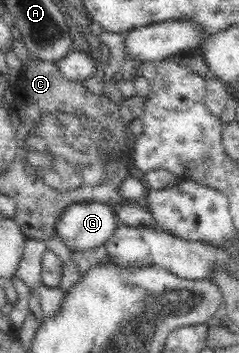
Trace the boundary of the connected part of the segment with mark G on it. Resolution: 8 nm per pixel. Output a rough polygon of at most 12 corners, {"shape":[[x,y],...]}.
{"shape":[[110,204],[66,207],[54,229],[69,249],[88,249],[114,235]]}

